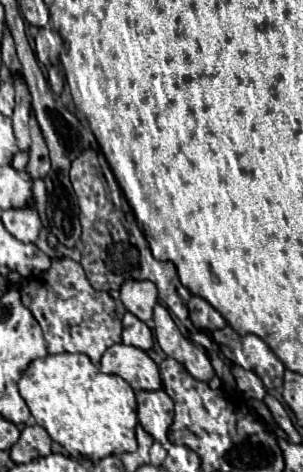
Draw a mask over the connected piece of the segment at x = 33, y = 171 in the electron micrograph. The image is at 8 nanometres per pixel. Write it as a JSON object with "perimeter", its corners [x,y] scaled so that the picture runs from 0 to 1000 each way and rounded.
{"perimeter":[[[112,237],[99,242],[99,284],[106,284],[106,309],[99,309],[99,343],[86,352],[86,364],[106,377],[145,377],[165,360],[165,339],[158,339],[158,309],[145,301],[139,275],[112,250]]]}

